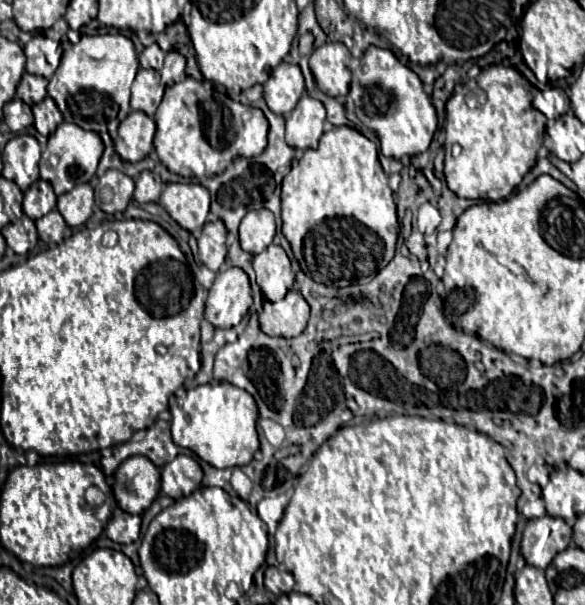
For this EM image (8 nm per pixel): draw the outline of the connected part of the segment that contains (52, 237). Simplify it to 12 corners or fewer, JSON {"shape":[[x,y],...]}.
{"shape":[[57,209],[37,219],[41,241],[63,241],[67,229]]}

